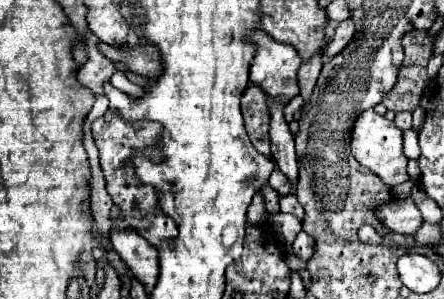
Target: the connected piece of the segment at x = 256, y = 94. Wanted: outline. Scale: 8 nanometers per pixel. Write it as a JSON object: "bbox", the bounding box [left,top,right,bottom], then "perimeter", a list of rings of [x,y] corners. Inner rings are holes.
{"bbox":[241,84,270,158],"perimeter":[[[250,84],[241,96],[241,110],[246,124],[246,132],[256,146],[256,150],[270,158],[270,140],[268,140],[268,96],[260,92],[256,84]]]}

